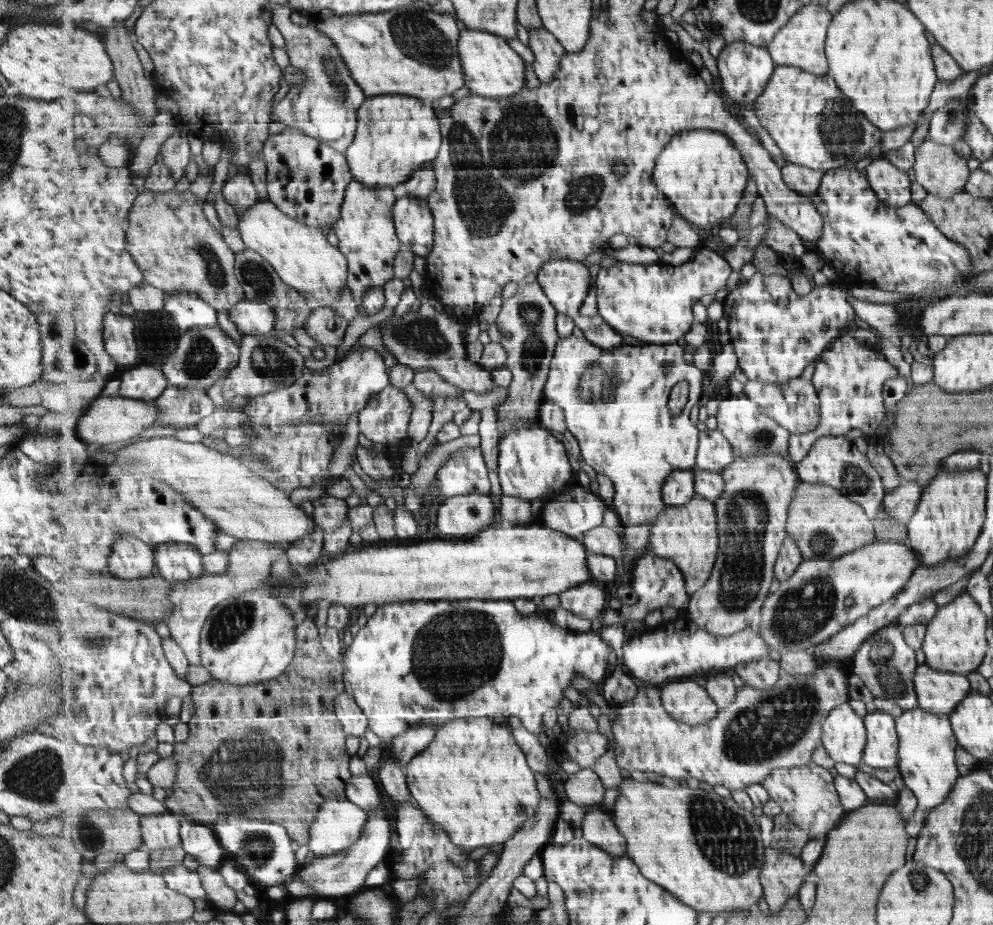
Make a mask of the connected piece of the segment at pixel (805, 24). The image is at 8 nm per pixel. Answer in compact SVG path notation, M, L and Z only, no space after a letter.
M818 2L804 6L767 46L777 66L796 66L816 75L827 75L830 63L826 55L826 41L832 20L830 11Z

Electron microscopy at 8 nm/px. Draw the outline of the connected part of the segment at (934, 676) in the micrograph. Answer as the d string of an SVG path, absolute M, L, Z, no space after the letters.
M925 664L915 670L913 683L918 708L937 716L954 712L969 690L965 676L933 670Z

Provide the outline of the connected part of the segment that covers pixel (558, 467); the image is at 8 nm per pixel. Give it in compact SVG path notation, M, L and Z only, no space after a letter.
M519 425L516 429L511 429L500 439L499 466L497 471L503 494L527 500L540 498L544 504L555 494L577 485L576 471L571 468L571 462L569 462L569 456L567 456L567 448L563 446L563 441L557 440L551 432L538 425Z

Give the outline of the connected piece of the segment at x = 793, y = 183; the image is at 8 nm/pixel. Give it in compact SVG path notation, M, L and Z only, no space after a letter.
M785 161L785 164L781 166L781 176L784 176L784 181L791 190L808 197L817 194L826 173L826 170L815 170L789 161Z

